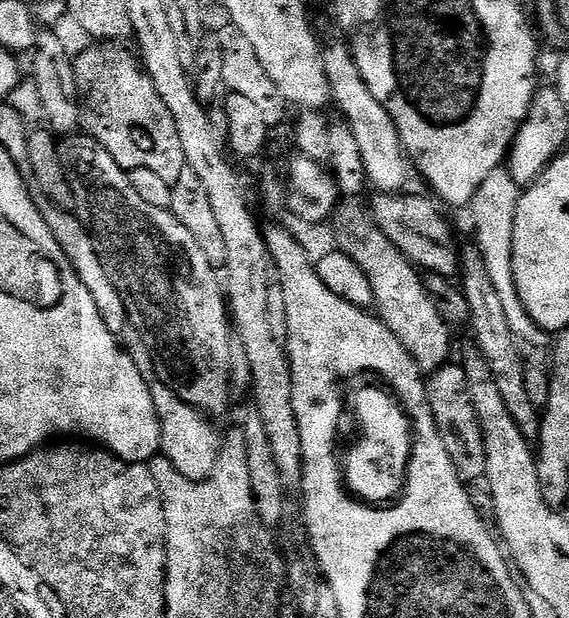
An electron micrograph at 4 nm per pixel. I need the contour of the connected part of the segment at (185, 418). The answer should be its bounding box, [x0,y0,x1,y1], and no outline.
[123,327,219,481]

